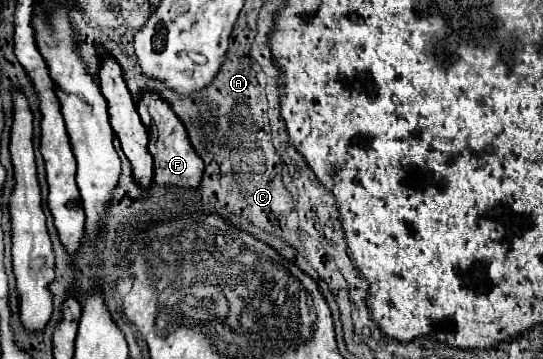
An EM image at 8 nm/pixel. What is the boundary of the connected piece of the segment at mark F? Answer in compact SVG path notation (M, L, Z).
M148 92L138 102L138 114L150 136L148 148L150 148L150 154L154 156L154 182L162 188L168 188L168 186L178 186L184 190L200 188L200 180L204 174L204 162L194 152L194 148L188 140L186 128L178 120L178 116L172 112L170 104L164 102L156 92Z

